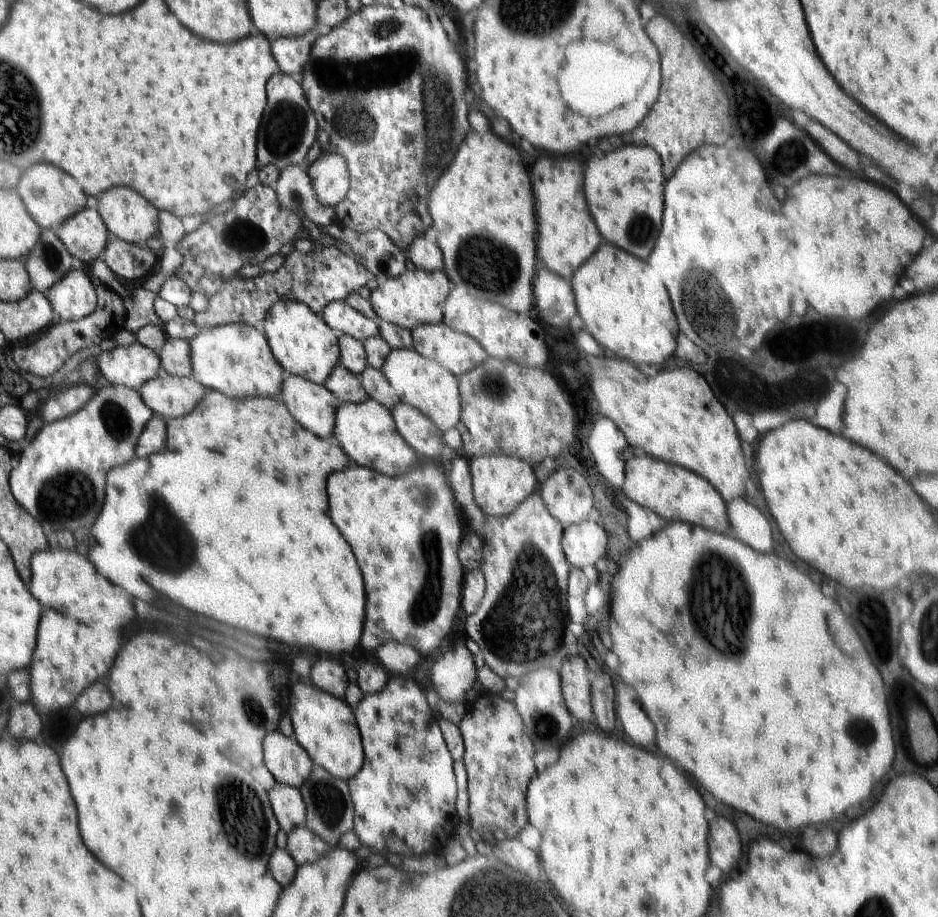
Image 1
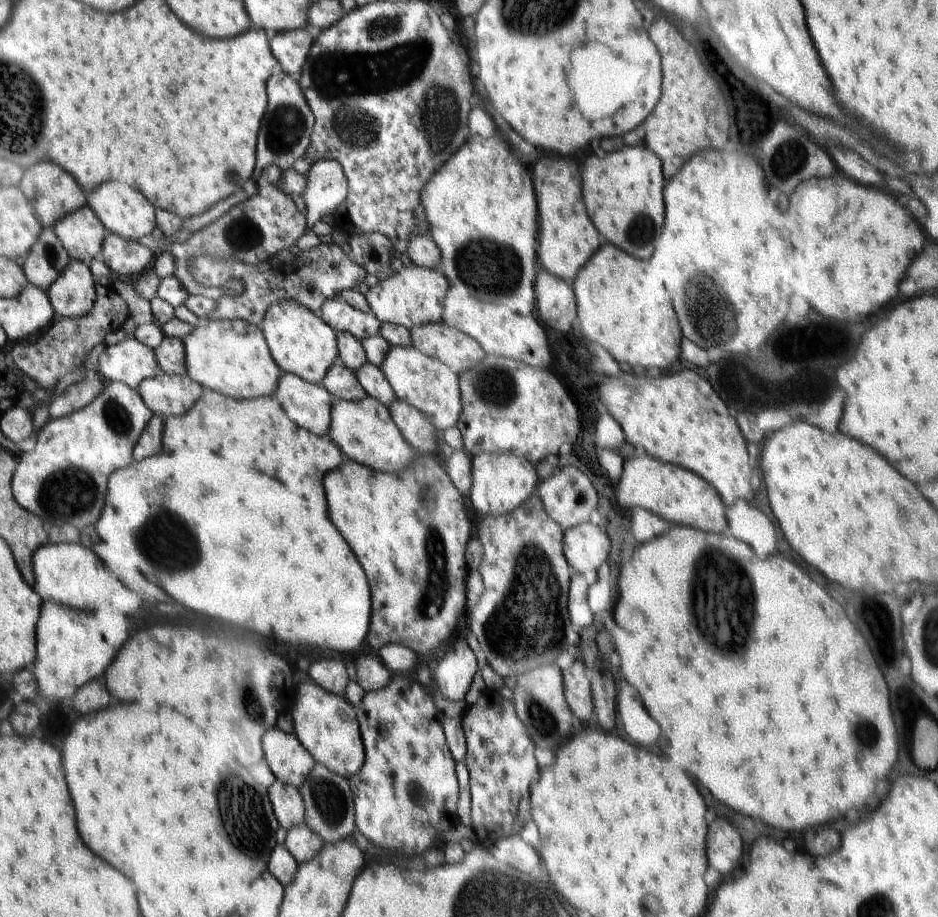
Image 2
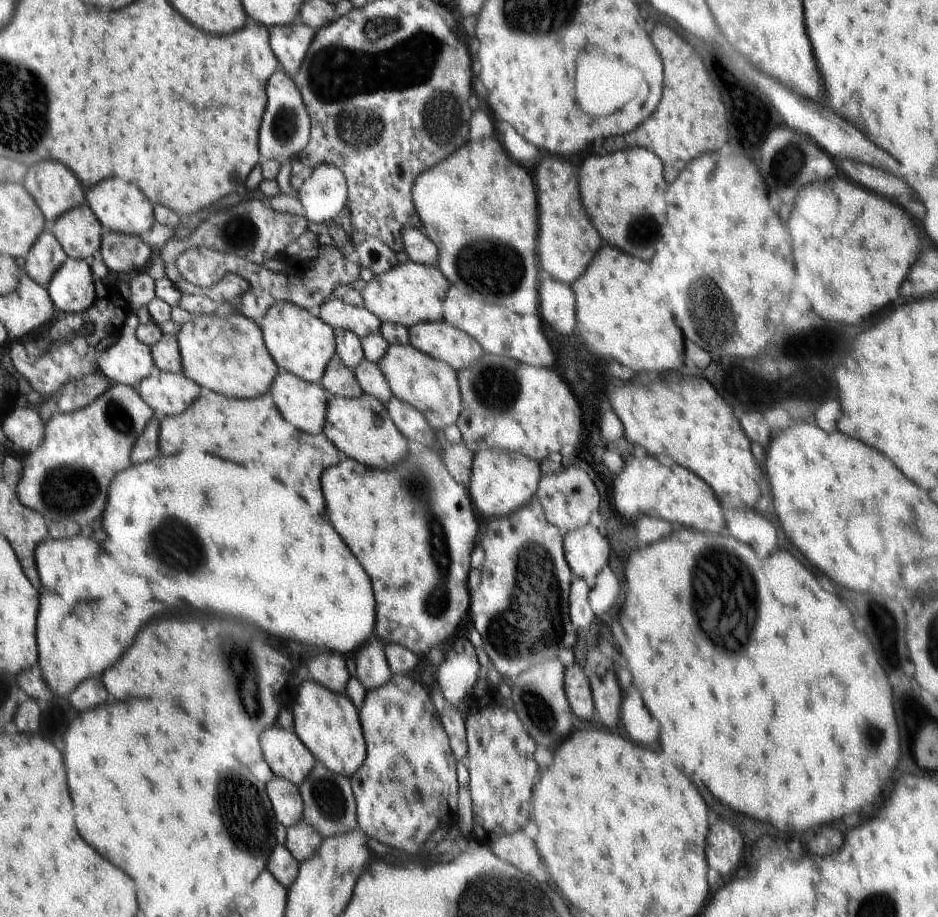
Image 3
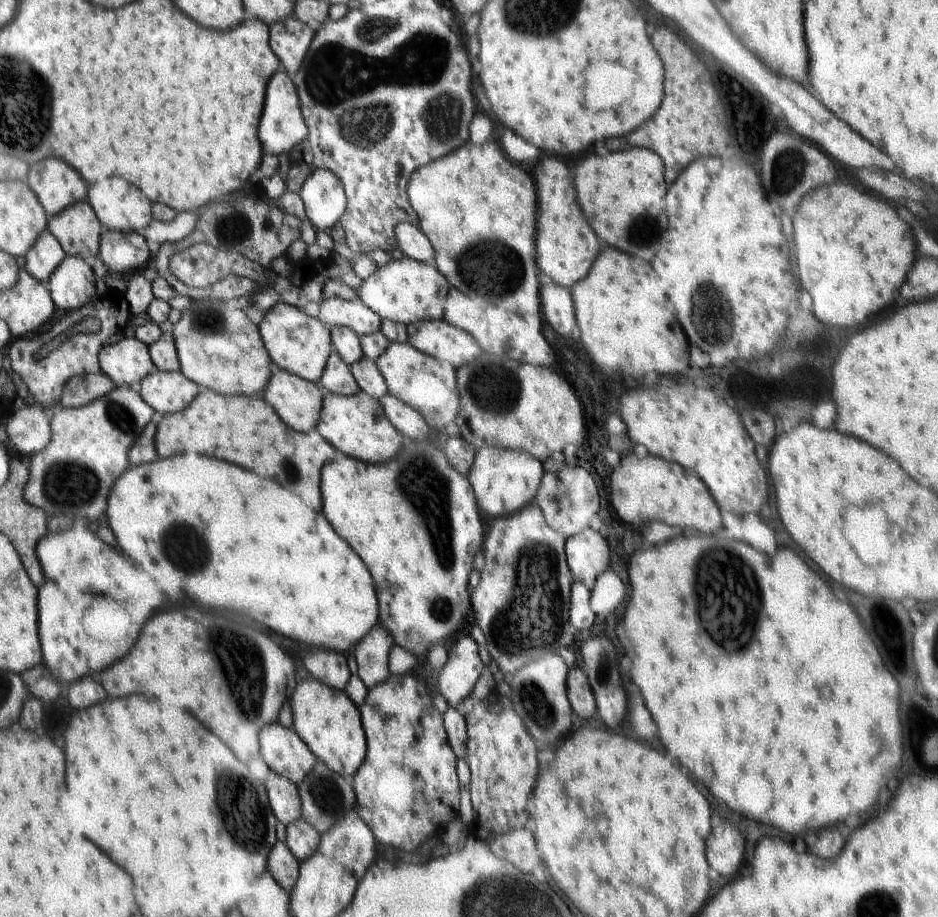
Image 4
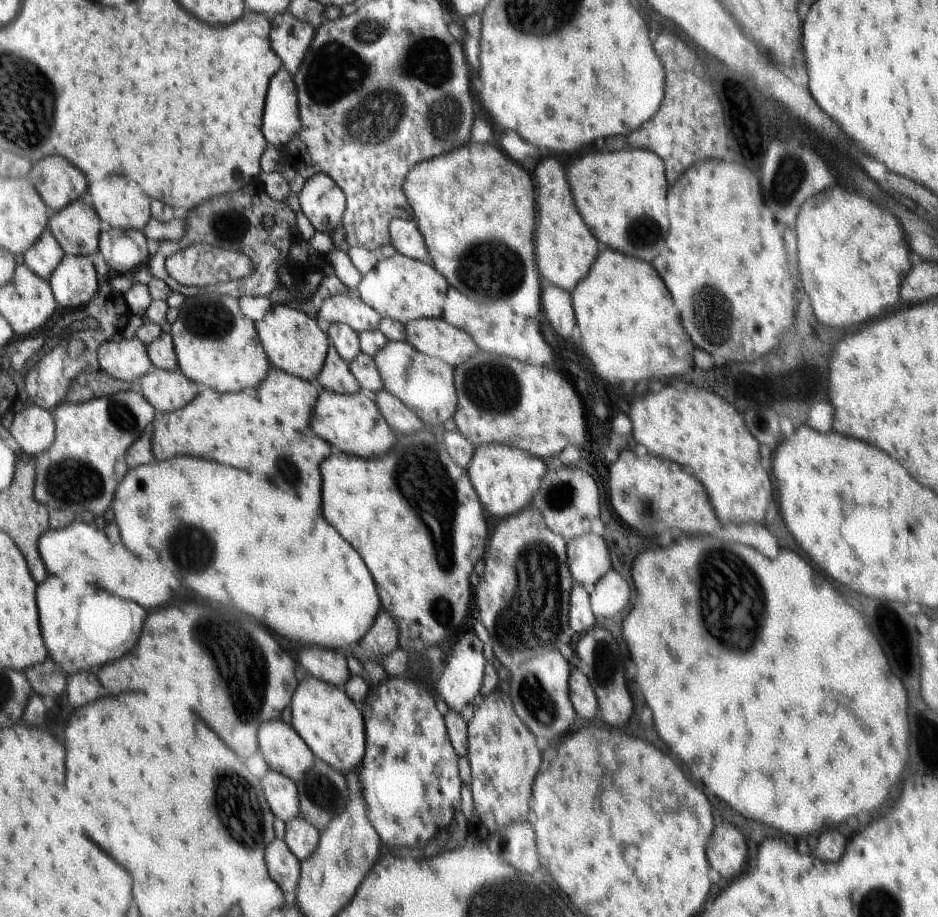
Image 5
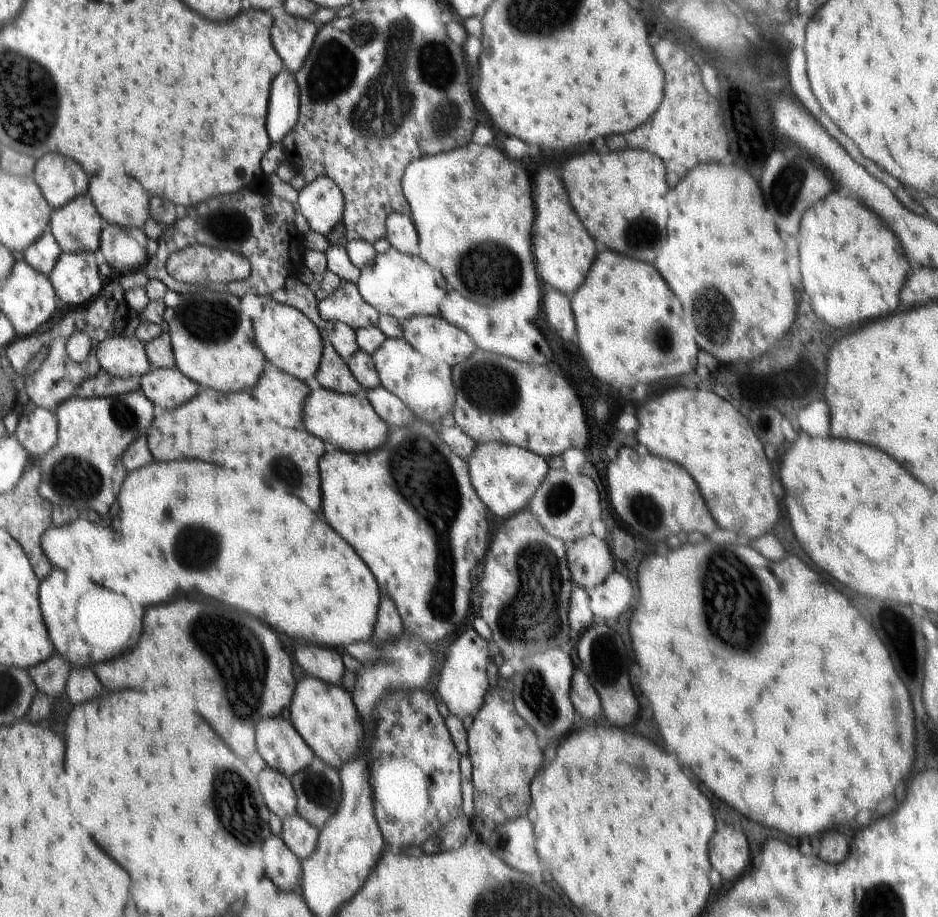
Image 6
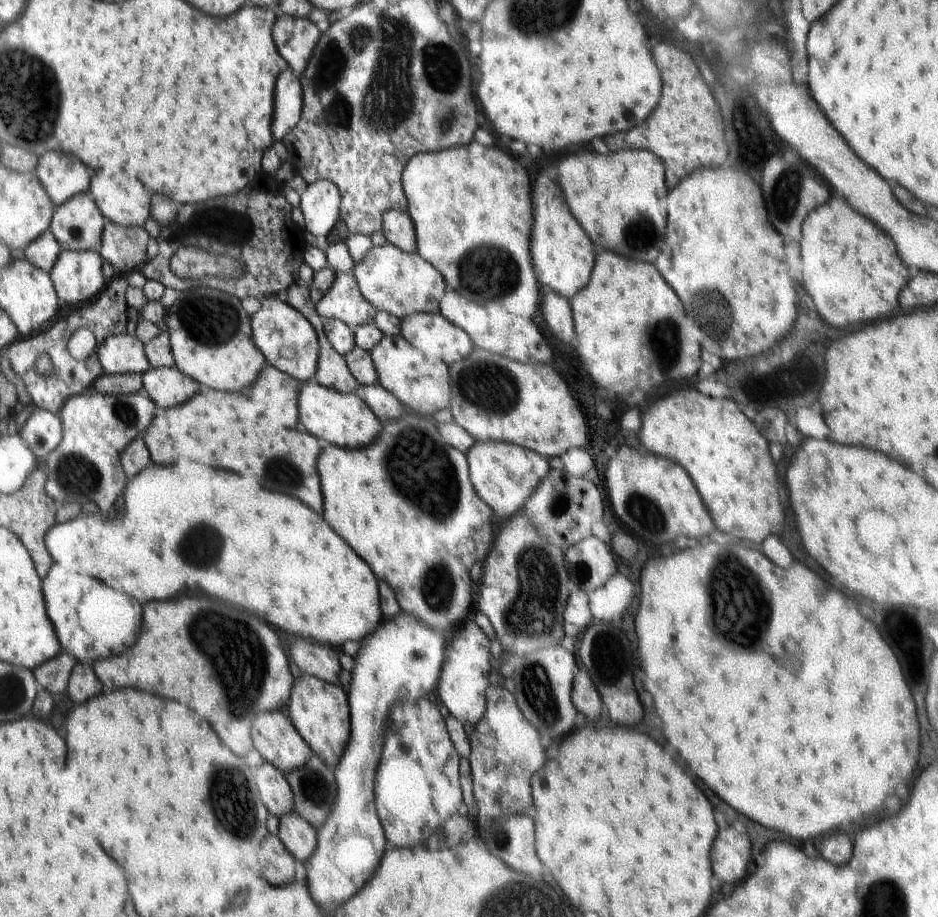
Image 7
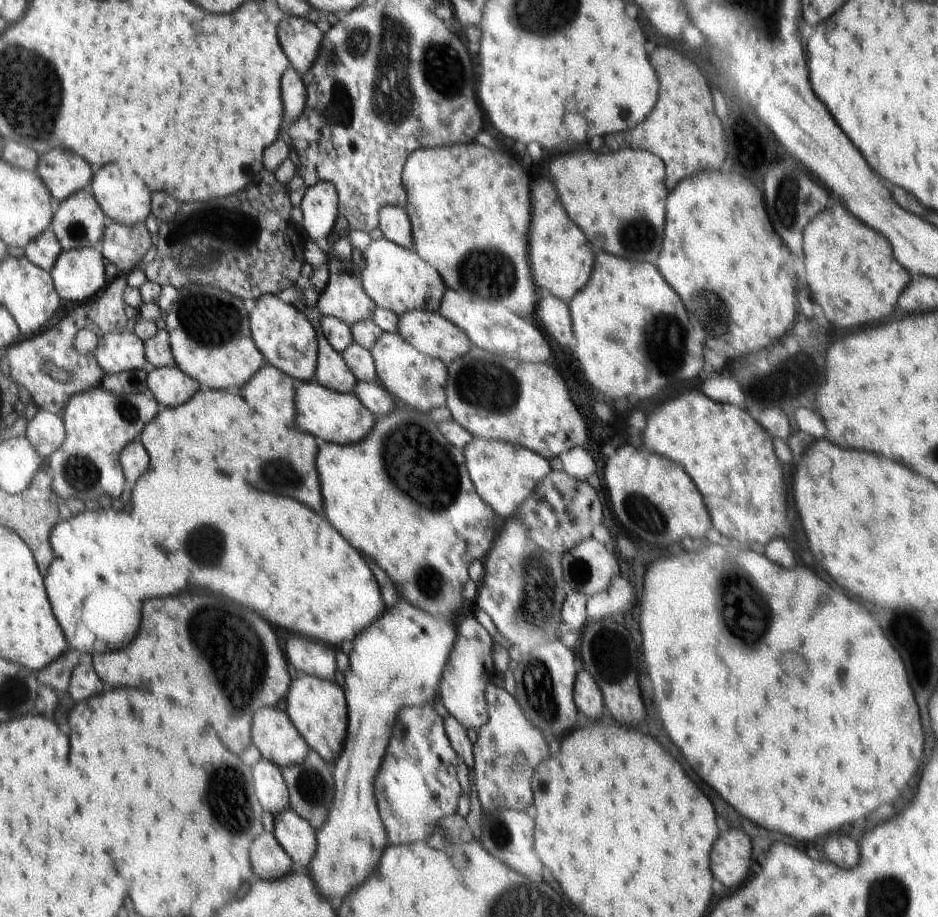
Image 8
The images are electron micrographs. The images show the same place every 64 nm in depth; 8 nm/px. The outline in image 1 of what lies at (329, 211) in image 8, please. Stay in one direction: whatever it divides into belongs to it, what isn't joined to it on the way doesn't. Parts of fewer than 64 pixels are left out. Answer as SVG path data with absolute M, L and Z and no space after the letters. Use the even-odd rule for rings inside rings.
M326 152L308 168L314 194L322 206L335 206L347 196L350 186L348 164L342 154Z

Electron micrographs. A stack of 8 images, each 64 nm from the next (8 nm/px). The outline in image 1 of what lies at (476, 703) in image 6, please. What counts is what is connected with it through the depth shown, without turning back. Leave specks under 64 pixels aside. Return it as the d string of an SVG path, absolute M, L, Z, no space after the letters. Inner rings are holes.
M456 644L436 660L430 679L440 698L460 702L474 686L477 670L470 650L464 644Z

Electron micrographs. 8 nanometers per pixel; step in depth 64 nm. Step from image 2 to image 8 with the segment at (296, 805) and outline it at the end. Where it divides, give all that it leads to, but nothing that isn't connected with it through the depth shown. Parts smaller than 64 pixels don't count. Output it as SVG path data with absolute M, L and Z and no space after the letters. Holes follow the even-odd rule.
M261 758L258 764L250 768L252 786L262 808L271 814L280 814L282 810L290 809L288 786L279 766Z

